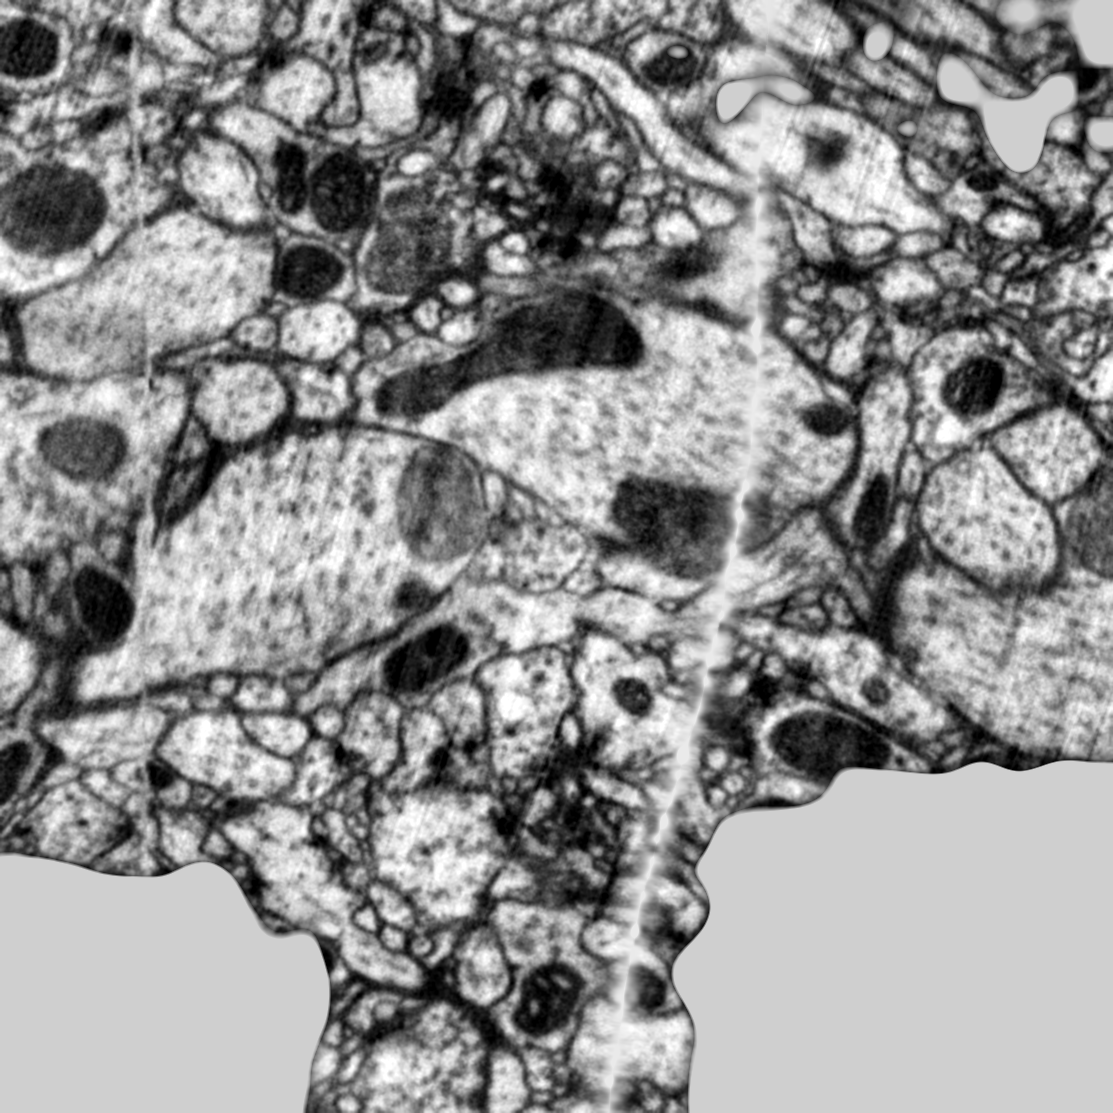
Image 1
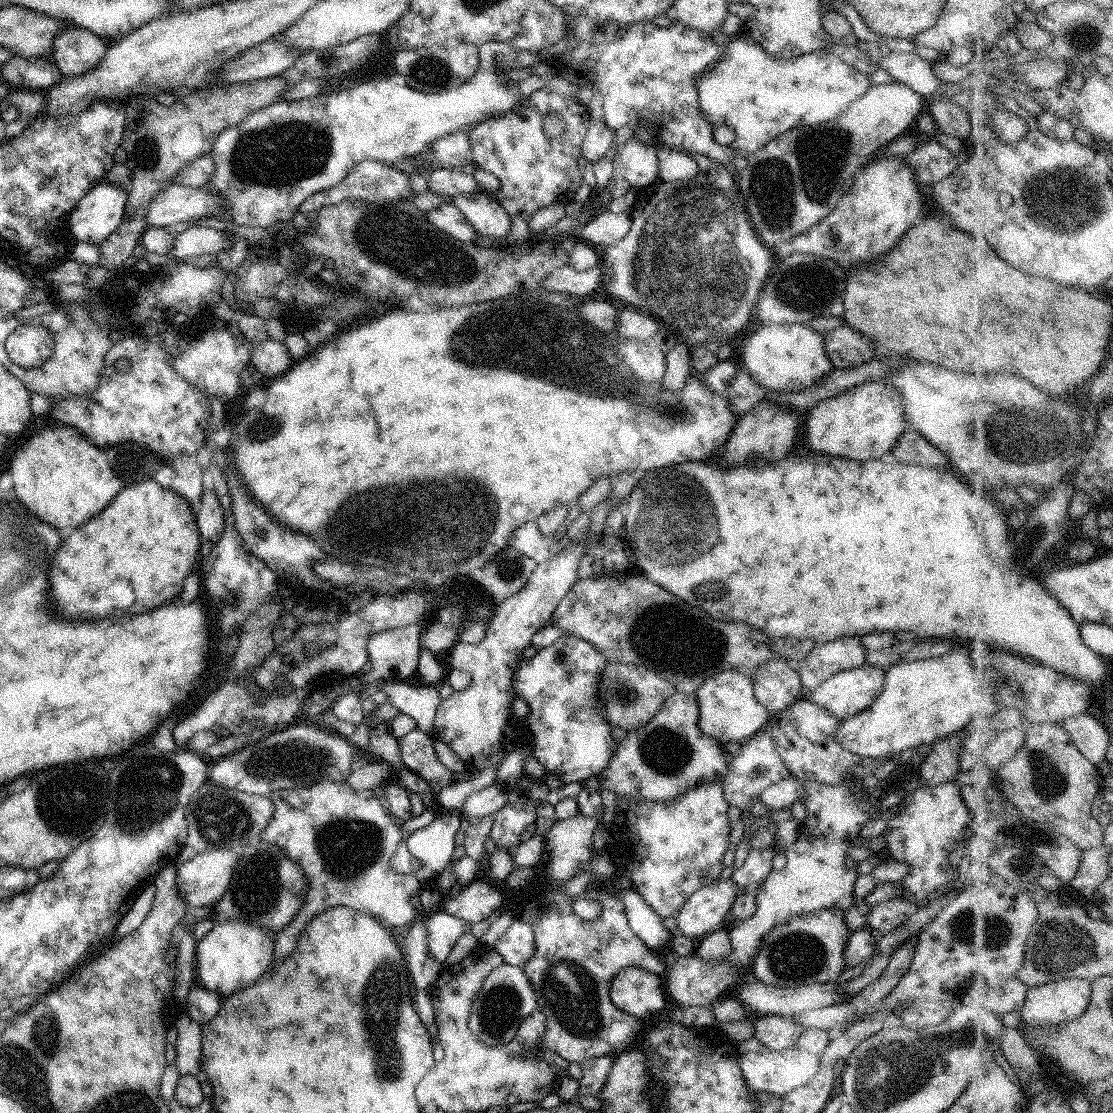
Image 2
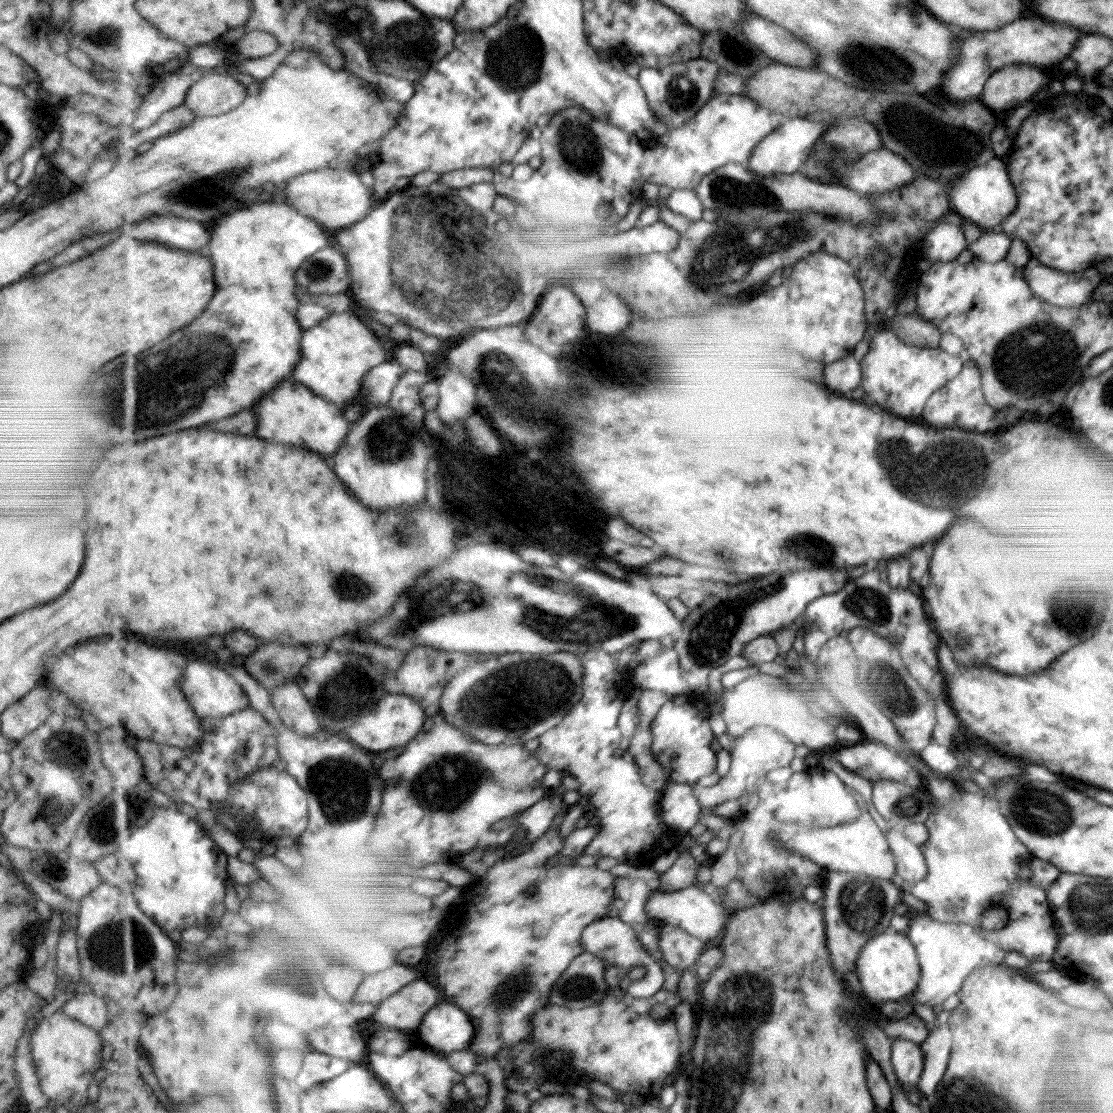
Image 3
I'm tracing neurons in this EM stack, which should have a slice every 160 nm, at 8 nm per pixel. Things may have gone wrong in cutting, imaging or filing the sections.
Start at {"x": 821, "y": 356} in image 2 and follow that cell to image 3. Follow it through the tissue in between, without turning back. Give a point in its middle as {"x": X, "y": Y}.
{"x": 337, "y": 353}

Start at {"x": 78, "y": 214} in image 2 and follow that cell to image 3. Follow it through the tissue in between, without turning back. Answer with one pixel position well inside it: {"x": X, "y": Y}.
{"x": 984, "y": 195}

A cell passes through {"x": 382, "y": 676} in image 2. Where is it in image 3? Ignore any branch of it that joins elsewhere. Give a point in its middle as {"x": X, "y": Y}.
{"x": 765, "y": 649}

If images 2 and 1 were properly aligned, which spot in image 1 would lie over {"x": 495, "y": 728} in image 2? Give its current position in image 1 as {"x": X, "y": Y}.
{"x": 616, "y": 729}

